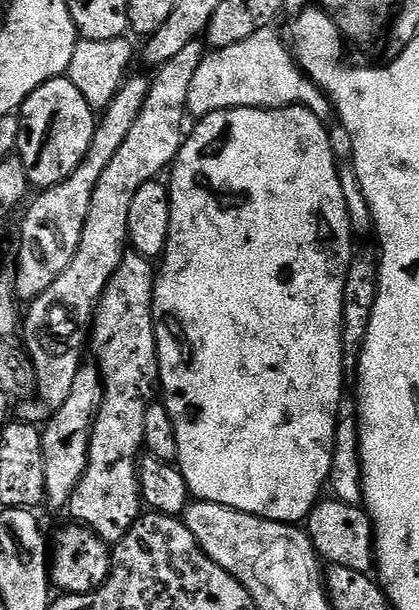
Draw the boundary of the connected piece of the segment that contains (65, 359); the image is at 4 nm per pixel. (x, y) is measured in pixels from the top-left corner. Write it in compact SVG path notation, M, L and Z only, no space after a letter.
M201 41L187 44L177 56L172 56L162 66L153 71L148 88L148 100L144 100L144 108L140 108L140 116L136 125L128 132L124 144L112 160L108 160L108 168L104 168L100 180L96 183L96 192L92 192L92 204L88 207L88 220L84 220L84 236L80 236L80 248L76 248L76 256L72 256L72 264L60 272L56 284L48 288L39 298L29 303L27 312L20 322L20 342L30 363L34 365L33 385L38 386L39 394L27 402L17 403L16 414L21 421L42 424L54 411L64 405L72 392L72 383L76 381L76 372L84 365L84 358L74 342L65 342L62 338L54 338L50 331L50 309L63 306L68 313L80 321L89 323L93 319L98 302L102 298L108 280L120 268L122 259L128 253L128 212L132 208L132 200L136 192L144 188L144 184L155 181L158 174L173 163L180 152L184 141L182 125L188 122L186 101L188 88L192 88L192 76L196 76L196 68L200 68L204 57L204 46Z

